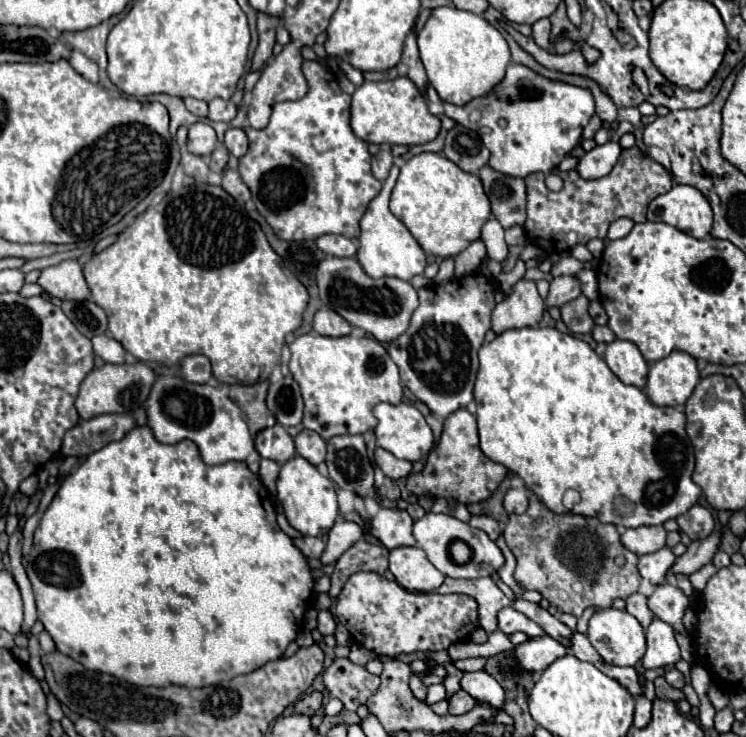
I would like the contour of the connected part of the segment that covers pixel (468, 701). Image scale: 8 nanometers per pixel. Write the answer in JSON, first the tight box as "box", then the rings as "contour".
{"box":[448,689,476,713],"contour":[[[460,689],[460,691],[450,699],[450,709],[448,709],[448,713],[468,713],[474,705],[476,705],[476,701],[474,701],[466,691]]]}

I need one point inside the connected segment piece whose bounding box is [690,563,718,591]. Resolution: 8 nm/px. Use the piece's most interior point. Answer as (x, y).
(698, 579)

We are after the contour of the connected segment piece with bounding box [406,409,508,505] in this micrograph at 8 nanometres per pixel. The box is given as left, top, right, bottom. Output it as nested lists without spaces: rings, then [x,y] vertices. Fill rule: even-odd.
[[[458,409],[446,417],[440,441],[434,443],[426,465],[420,473],[410,473],[406,477],[406,489],[414,495],[430,497],[454,497],[464,505],[486,501],[502,483],[508,469],[484,457],[478,447],[476,417],[468,409]]]

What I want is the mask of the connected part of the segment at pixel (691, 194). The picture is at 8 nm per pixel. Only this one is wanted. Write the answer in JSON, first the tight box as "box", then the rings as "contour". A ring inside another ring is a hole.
{"box":[648,185,712,239],"contour":[[[674,185],[650,203],[648,221],[664,221],[682,233],[704,239],[712,229],[712,209],[696,187]]]}

